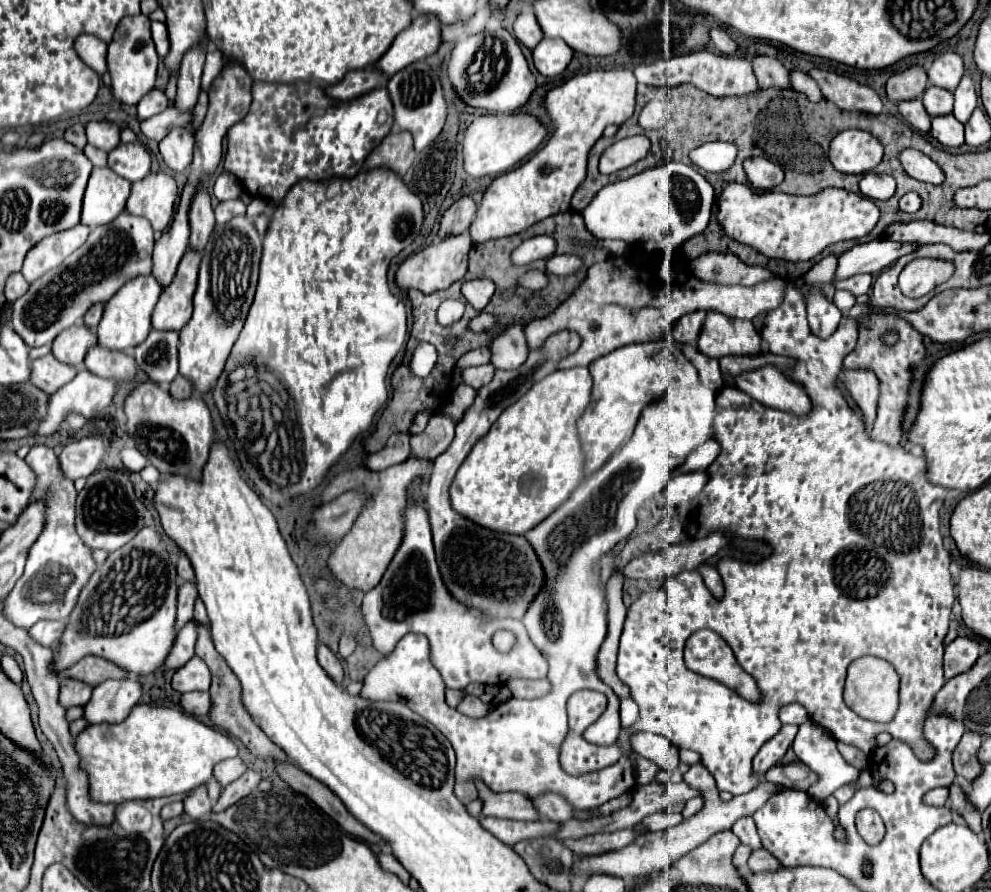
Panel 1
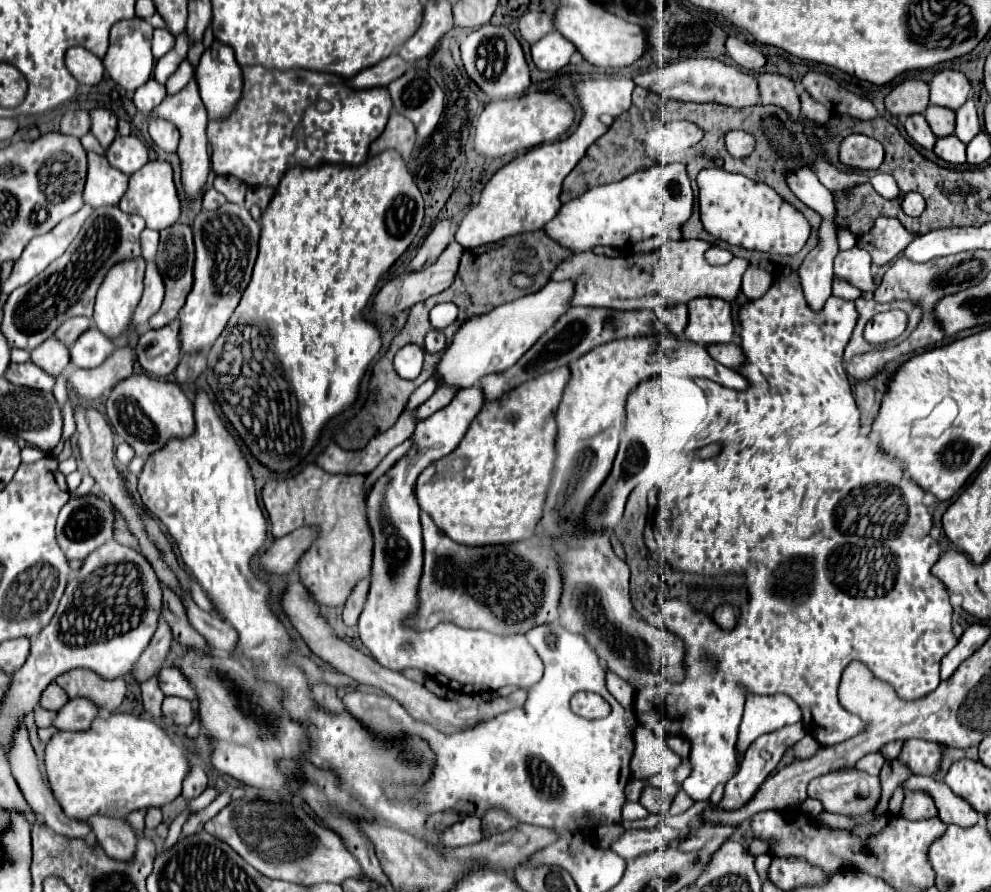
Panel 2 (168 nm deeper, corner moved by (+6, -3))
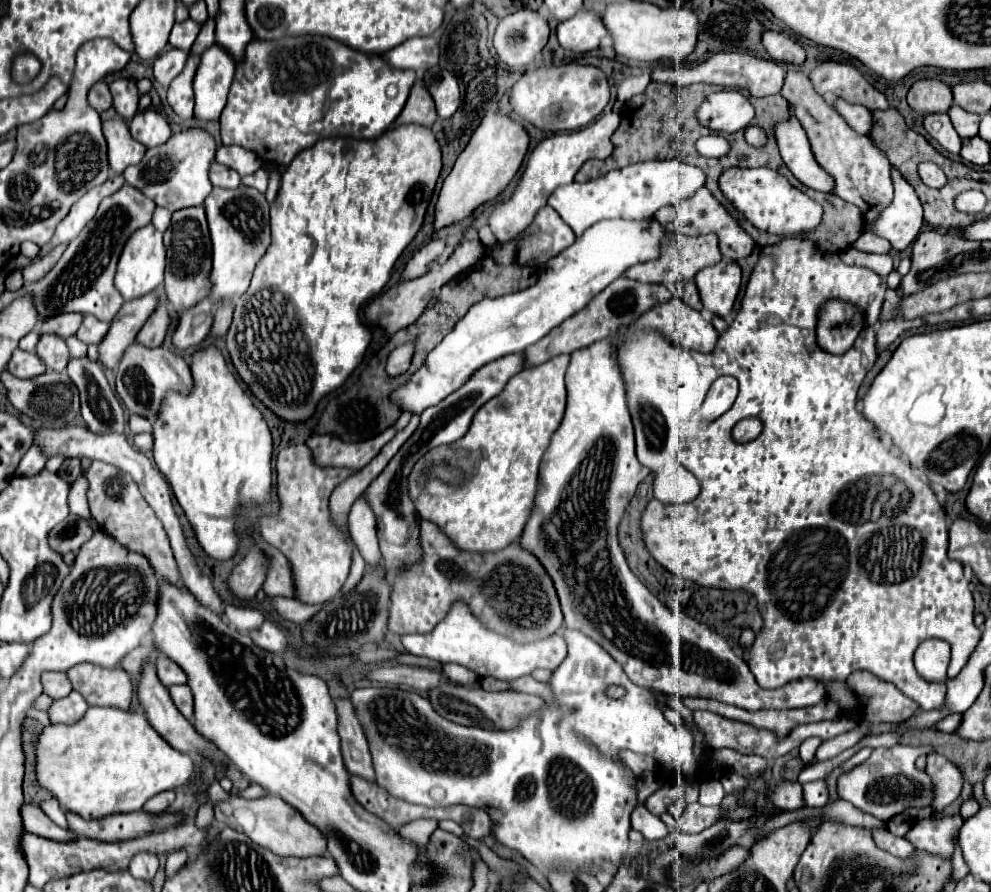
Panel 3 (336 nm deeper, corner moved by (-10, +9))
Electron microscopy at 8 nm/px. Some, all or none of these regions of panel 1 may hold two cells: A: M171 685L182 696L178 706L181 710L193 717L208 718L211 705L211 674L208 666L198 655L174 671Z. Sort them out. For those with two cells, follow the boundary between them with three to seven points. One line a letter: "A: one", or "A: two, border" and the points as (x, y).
A: two, border (208, 691), (194, 690), (181, 694)

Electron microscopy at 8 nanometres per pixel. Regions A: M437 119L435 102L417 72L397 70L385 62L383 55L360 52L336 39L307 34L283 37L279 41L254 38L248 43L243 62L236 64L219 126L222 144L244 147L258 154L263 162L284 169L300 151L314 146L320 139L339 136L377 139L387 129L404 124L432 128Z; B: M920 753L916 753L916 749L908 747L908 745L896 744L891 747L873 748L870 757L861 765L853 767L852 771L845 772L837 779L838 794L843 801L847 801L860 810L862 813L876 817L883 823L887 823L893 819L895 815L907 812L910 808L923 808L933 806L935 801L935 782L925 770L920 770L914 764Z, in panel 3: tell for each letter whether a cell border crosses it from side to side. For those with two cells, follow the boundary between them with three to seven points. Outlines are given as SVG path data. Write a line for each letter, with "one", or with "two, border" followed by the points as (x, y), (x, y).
A: two, border (418, 75), (405, 101), (391, 127)
B: one

